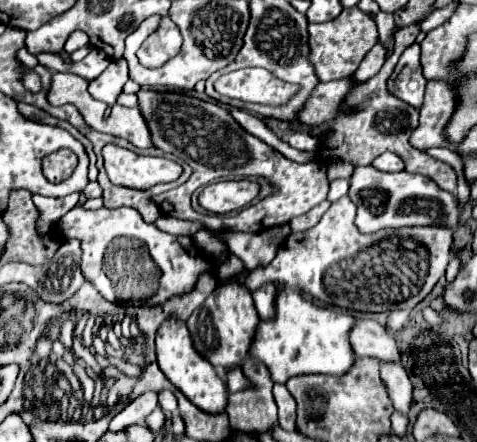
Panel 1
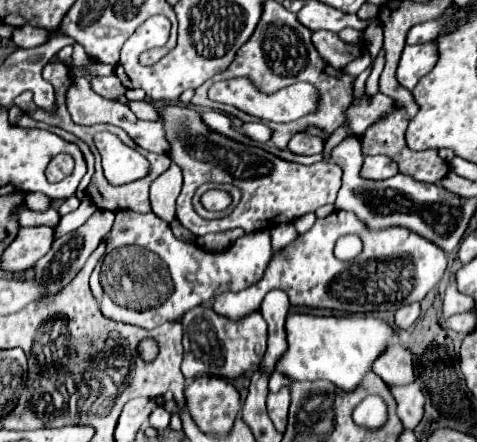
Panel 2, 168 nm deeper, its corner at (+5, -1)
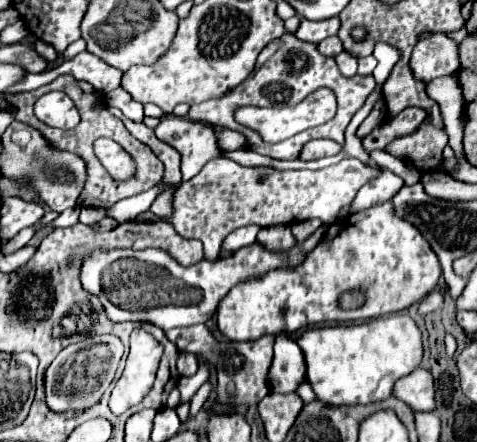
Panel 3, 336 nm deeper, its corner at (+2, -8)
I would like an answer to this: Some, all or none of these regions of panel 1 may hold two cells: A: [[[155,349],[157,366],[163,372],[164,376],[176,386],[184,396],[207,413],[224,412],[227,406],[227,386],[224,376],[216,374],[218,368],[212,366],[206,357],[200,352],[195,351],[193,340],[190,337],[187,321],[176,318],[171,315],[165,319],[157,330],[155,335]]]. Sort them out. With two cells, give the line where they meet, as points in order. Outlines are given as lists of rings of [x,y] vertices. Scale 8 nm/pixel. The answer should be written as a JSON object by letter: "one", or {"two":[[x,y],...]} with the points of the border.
{"A":"one"}

